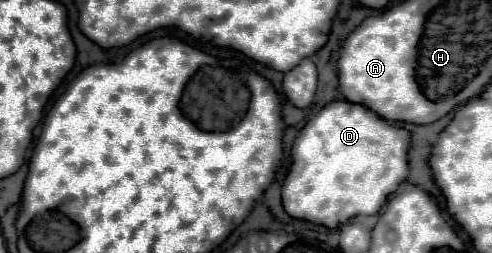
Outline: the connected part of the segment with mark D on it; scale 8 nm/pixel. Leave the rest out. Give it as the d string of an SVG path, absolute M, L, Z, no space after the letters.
M332 101L310 115L292 147L292 169L282 187L288 215L326 227L338 227L354 215L376 215L388 195L408 177L410 131L398 127L362 103Z

